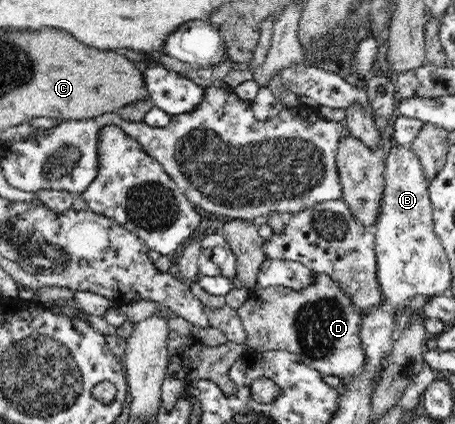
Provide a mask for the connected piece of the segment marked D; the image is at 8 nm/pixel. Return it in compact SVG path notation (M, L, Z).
M322 274L302 290L291 290L287 287L272 286L249 292L249 298L237 309L244 331L246 332L246 350L265 352L286 350L296 354L302 363L319 371L323 376L334 375L341 380L360 375L365 370L366 356L359 336L360 312L342 292L338 282Z

